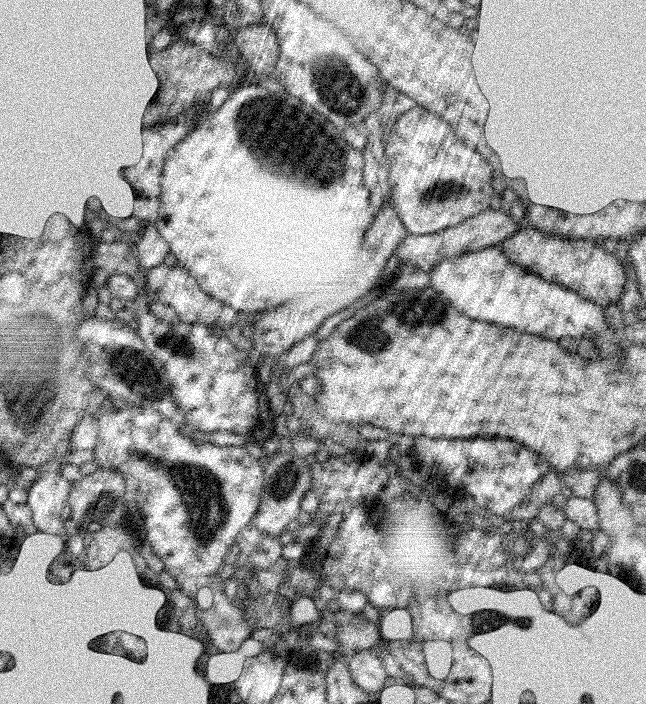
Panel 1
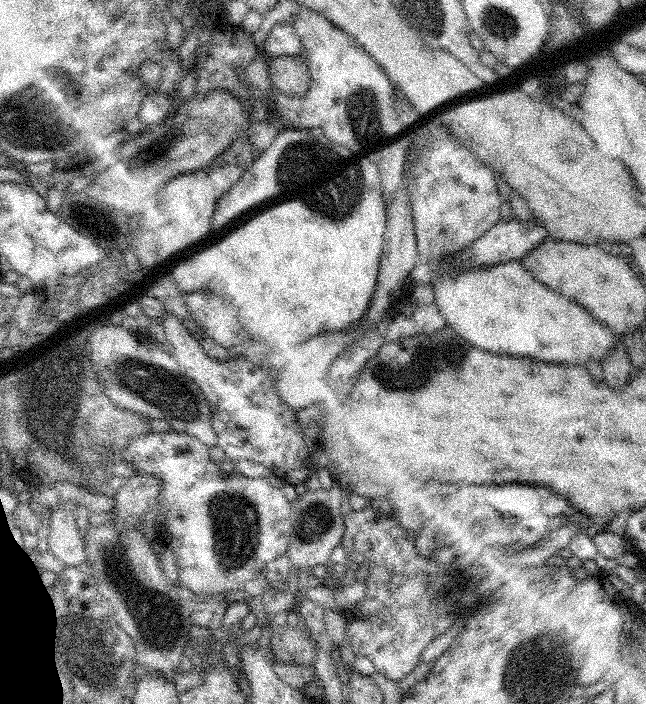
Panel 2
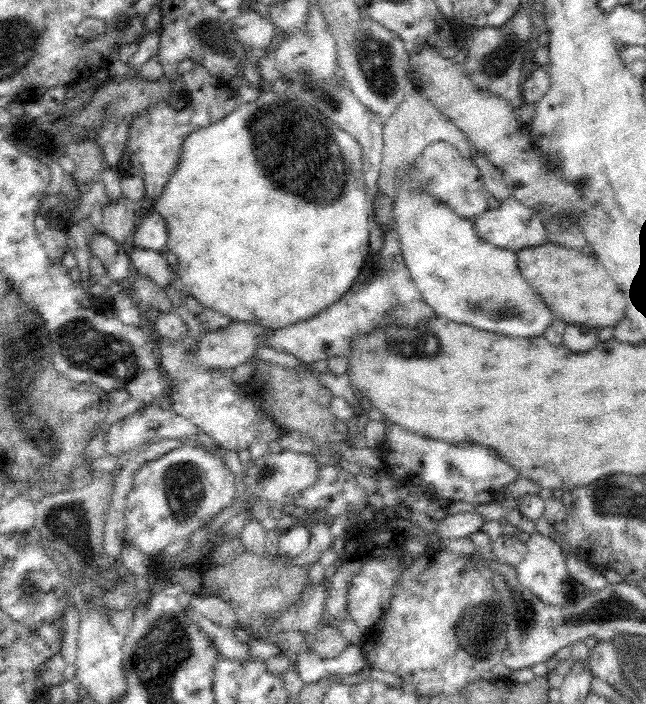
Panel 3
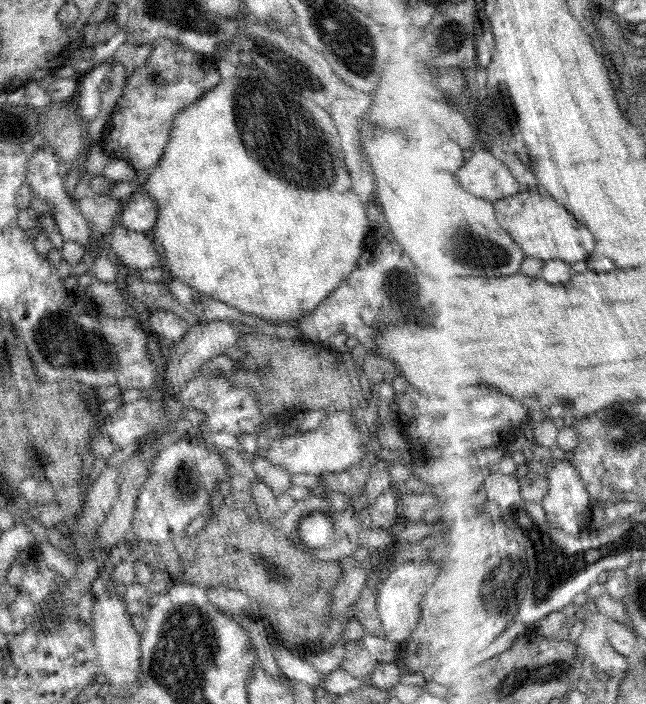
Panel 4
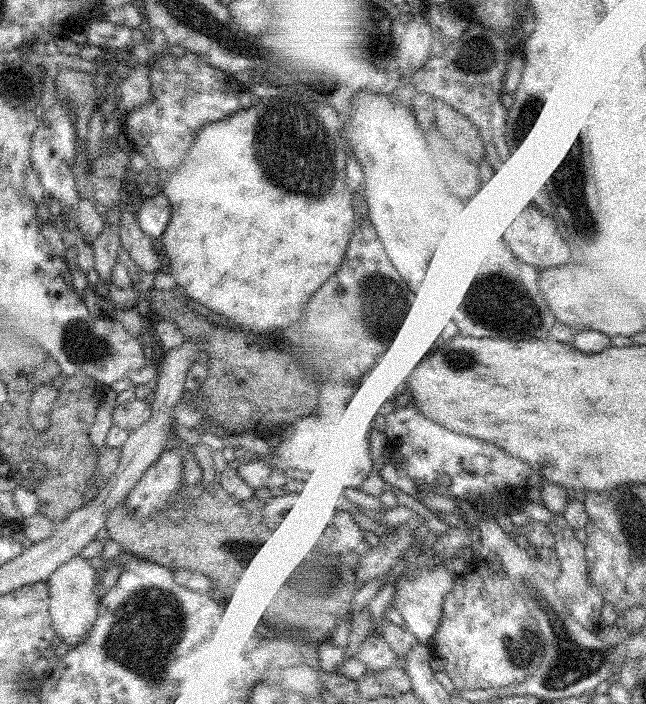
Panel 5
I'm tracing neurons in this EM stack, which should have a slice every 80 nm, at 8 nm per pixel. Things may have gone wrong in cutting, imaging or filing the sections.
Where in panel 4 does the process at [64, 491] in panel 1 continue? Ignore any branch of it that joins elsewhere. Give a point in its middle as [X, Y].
[20, 538]

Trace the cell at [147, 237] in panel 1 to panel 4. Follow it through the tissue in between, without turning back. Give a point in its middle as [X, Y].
[139, 213]

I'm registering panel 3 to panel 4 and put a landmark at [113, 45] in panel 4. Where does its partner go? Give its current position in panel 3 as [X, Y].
[138, 62]

